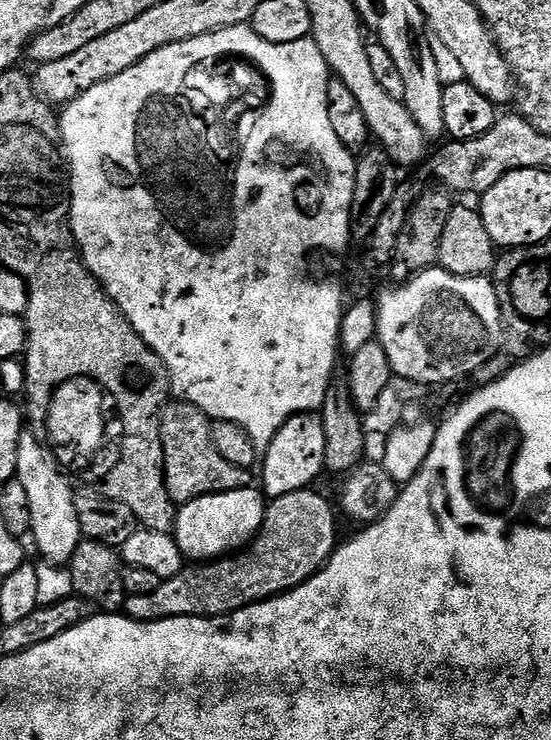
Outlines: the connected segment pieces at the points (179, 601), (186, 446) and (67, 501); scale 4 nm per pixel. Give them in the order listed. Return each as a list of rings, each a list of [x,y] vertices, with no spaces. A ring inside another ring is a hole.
[[[310,488],[302,491],[295,491],[294,494],[282,495],[275,497],[271,503],[264,509],[264,521],[259,532],[256,533],[254,539],[243,550],[237,551],[235,554],[229,554],[223,558],[217,558],[211,562],[196,562],[191,566],[186,566],[178,574],[174,574],[174,578],[162,580],[158,586],[158,590],[154,590],[154,594],[138,594],[137,596],[128,596],[124,601],[123,611],[131,616],[134,620],[165,620],[166,618],[182,618],[183,616],[231,616],[233,612],[242,610],[247,604],[254,604],[261,600],[271,600],[273,596],[278,596],[282,592],[288,592],[291,588],[298,587],[302,582],[306,582],[316,572],[323,568],[320,563],[322,558],[329,557],[326,555],[328,548],[336,548],[336,524],[334,516],[329,511],[327,500],[316,491]]]
[[[183,402],[169,403],[160,413],[160,437],[166,490],[177,506],[194,500],[192,484],[236,484],[246,488],[253,483],[249,469],[230,466],[230,462],[218,454],[218,446],[214,446],[212,437],[212,420],[198,406]]]
[[[21,435],[16,453],[18,462],[15,479],[20,480],[24,486],[30,502],[31,537],[34,536],[36,546],[45,561],[61,566],[67,565],[82,539],[75,502],[76,494],[70,488],[69,477],[57,464],[51,451],[35,435]]]

